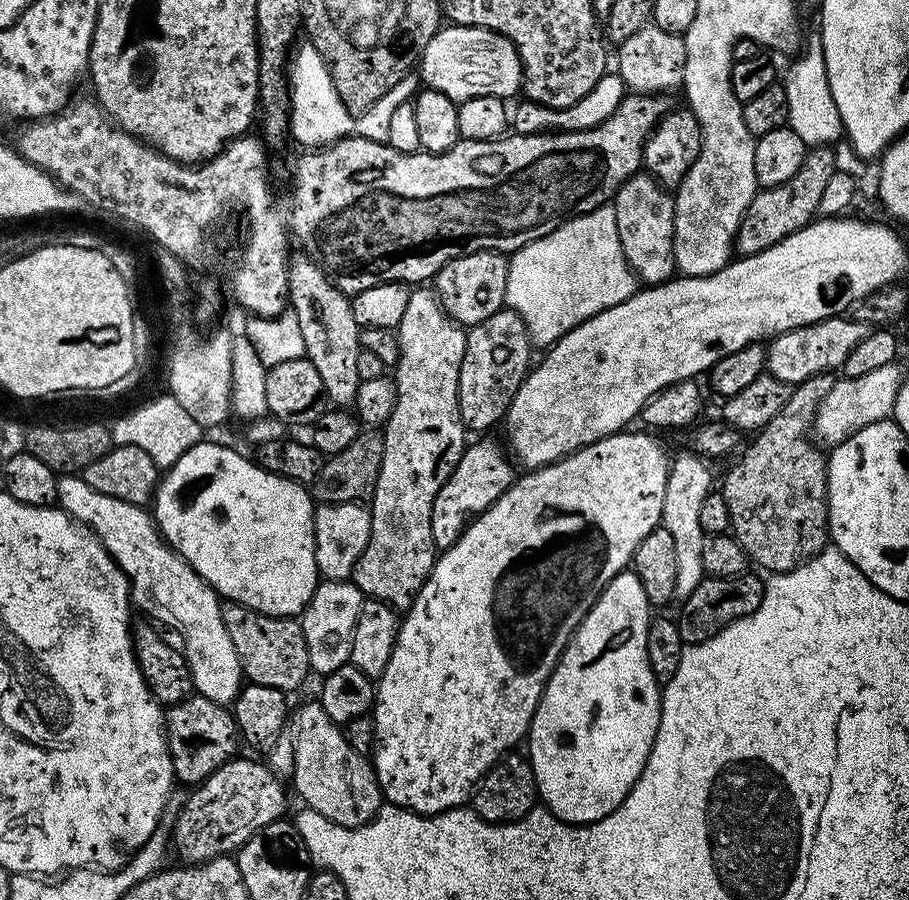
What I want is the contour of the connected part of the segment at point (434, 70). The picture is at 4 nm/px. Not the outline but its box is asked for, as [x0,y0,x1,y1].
[418,23,524,102]

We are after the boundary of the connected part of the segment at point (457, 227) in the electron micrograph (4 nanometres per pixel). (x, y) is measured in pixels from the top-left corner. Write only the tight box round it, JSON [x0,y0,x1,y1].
[292,94,669,294]

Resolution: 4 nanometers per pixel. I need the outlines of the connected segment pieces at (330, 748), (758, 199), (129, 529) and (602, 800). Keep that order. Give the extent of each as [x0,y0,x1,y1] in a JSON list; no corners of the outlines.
[[290,702,382,828],[735,147,836,256],[56,474,242,705],[526,571,661,824]]

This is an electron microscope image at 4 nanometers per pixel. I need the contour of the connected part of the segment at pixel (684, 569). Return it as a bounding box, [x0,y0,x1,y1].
[660,450,713,596]

